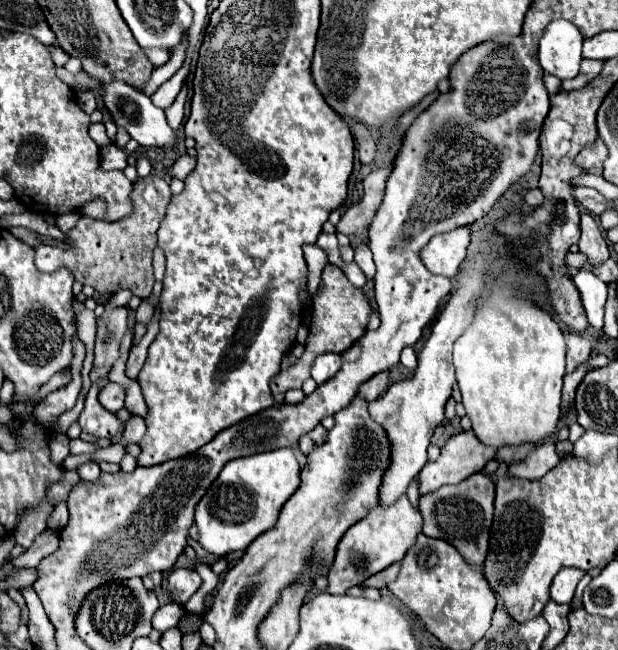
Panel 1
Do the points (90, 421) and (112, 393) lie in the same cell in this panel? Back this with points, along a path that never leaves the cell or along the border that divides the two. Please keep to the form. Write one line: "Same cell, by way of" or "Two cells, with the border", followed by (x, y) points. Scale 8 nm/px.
Two cells, with the border (103, 387), (99, 392), (101, 404), (106, 409), (109, 409), (111, 412), (117, 413)

